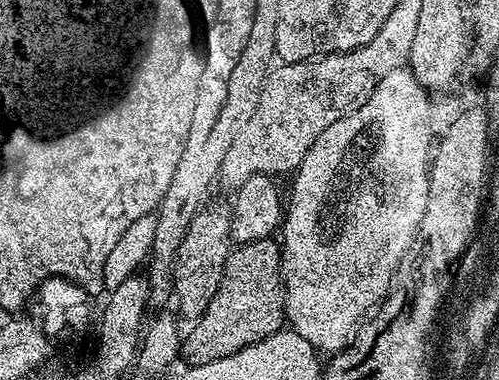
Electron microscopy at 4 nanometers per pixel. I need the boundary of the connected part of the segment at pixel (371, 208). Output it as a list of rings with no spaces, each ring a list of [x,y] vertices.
[[[409,68],[388,72],[388,76],[384,76],[384,80],[376,84],[372,96],[368,96],[368,100],[364,100],[364,104],[356,108],[356,112],[348,112],[348,116],[336,120],[336,124],[324,128],[324,132],[316,136],[316,144],[308,148],[308,156],[304,156],[297,170],[293,171],[294,187],[290,190],[290,198],[288,194],[288,205],[285,207],[284,221],[280,227],[282,282],[286,285],[286,322],[319,352],[325,350],[337,352],[349,346],[367,315],[385,299],[387,294],[391,293],[393,286],[390,285],[393,284],[394,278],[396,282],[396,275],[417,239],[420,220],[424,218],[424,208],[428,206],[428,180],[432,161],[430,98],[431,95],[420,85]]]

